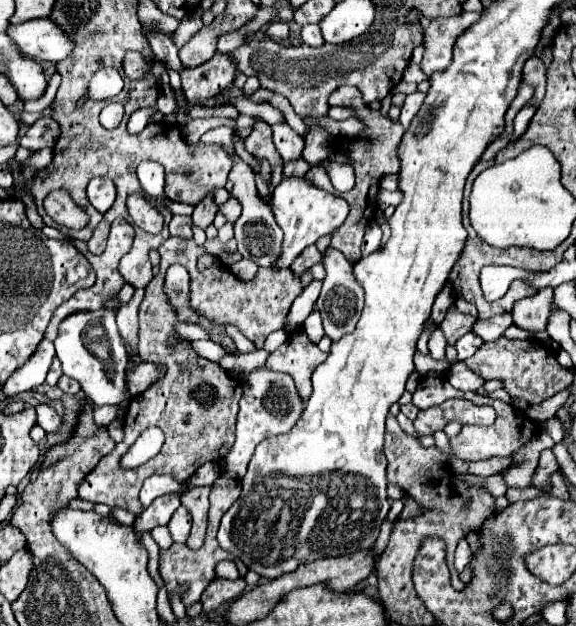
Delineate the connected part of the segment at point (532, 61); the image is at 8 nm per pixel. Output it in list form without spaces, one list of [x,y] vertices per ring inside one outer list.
[[[530,57],[530,59],[524,63],[522,81],[534,87],[532,103],[538,105],[538,103],[544,99],[544,93],[546,93],[546,67],[544,67],[544,63],[540,61],[540,57]]]

